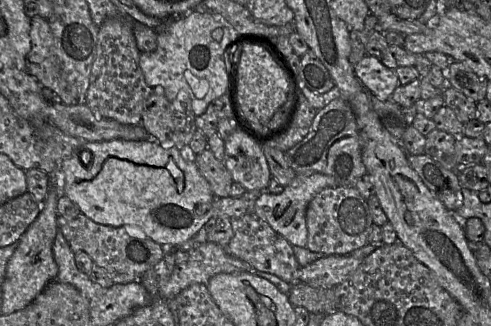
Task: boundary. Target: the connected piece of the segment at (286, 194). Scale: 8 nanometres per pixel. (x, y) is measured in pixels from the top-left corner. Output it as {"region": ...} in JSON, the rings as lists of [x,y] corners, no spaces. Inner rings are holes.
{"region":[[[312,173],[310,175],[296,174],[293,181],[280,194],[263,191],[256,200],[254,213],[266,221],[277,233],[283,236],[292,246],[306,247],[308,231],[306,225],[306,210],[313,197],[327,187],[339,186],[331,176]]]}

